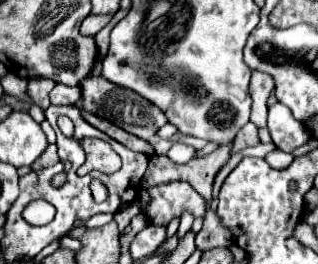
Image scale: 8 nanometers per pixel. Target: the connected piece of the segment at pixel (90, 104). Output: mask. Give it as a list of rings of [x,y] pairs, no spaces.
[[[89,76],[81,82],[81,110],[89,112],[89,114],[97,114],[143,140],[153,138],[155,132],[167,122],[165,114],[157,106],[153,106],[151,102],[147,102],[139,94],[135,94],[133,90],[127,90],[123,86],[117,86],[109,80],[105,80],[103,76]]]

